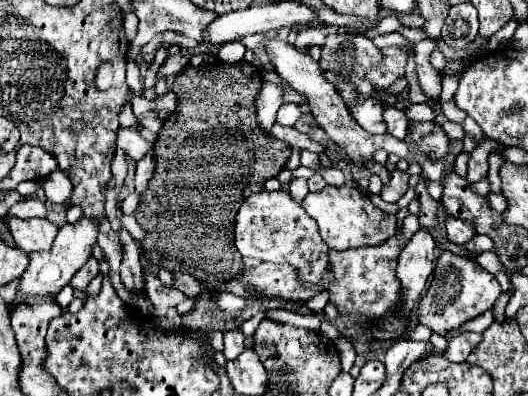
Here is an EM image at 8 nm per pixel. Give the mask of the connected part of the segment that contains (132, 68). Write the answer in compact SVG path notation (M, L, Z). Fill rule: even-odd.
M127 57L127 83L137 95L143 95L143 83L139 79L139 67L137 67L137 61L133 57Z

